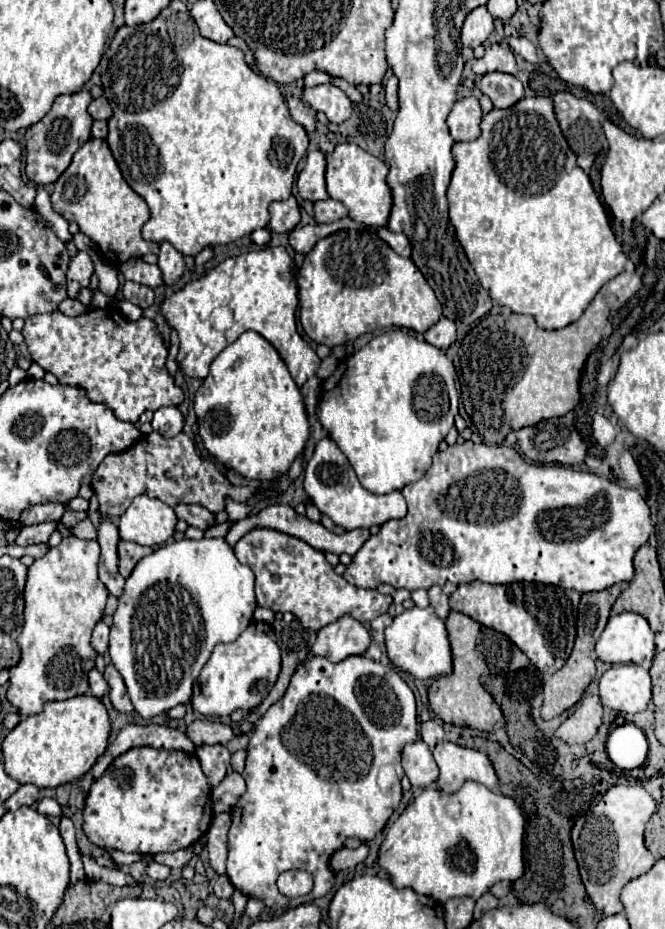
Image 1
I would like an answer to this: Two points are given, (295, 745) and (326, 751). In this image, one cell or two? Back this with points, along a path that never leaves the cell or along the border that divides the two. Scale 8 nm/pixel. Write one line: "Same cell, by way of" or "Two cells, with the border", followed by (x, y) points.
Same cell, by way of (307, 759)

